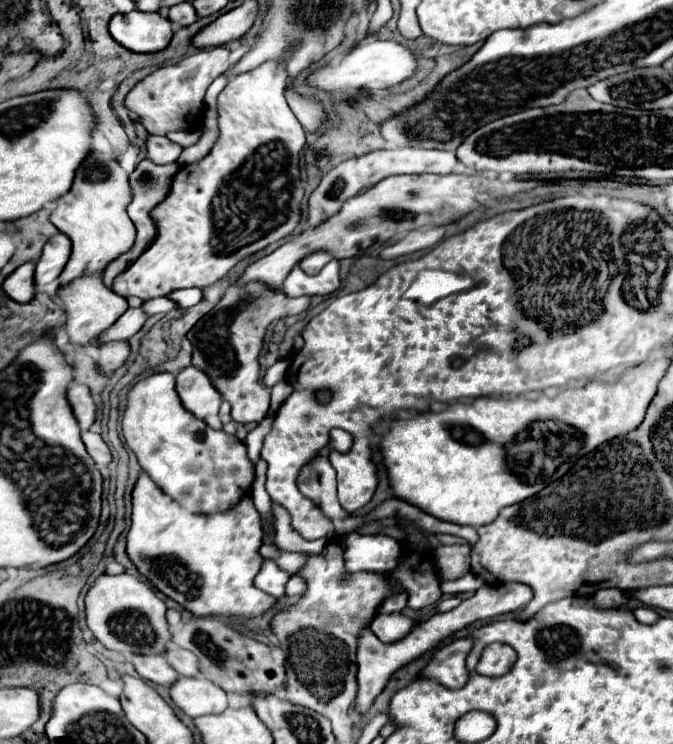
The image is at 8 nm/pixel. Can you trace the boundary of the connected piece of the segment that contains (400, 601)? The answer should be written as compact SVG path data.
M396 592L388 602L384 602L382 612L400 612L406 606L406 594L404 592Z

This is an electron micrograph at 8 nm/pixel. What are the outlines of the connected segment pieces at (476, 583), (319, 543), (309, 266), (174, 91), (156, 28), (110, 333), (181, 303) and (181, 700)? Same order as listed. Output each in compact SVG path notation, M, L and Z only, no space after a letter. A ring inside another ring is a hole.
M468 572L456 580L444 580L440 588L444 594L464 594L464 592L476 592L482 584L484 580L480 580L480 576Z
M272 501L272 508L276 518L274 544L281 550L288 552L320 553L327 540L325 538L314 541L303 539L291 526L288 511Z
M318 250L318 252L312 252L312 254L304 256L304 258L298 262L298 266L300 266L306 274L316 274L316 272L320 272L320 268L324 268L324 264L328 264L330 260L332 260L332 256L330 256L328 252Z
M224 46L200 50L176 64L162 66L142 78L126 96L126 108L138 116L148 134L168 134L174 130L194 130L202 120L204 94L208 86L230 66L230 52Z
M158 12L116 14L110 20L110 34L132 52L160 52L172 38L172 24Z
M132 308L132 310L126 310L124 316L120 316L108 330L100 332L98 338L96 338L96 344L102 346L102 344L108 344L108 342L114 342L114 340L128 340L132 334L136 334L142 324L146 322L148 316L144 316L144 312L140 312L140 308Z
M188 288L188 290L180 290L180 292L170 292L168 298L178 306L178 308L190 308L196 302L202 300L202 290L200 288Z
M180 676L170 686L172 702L190 718L204 714L218 714L226 704L226 692L206 678L186 678Z

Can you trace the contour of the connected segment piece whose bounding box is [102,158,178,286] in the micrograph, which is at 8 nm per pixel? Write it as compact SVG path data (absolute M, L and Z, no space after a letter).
M142 160L136 170L128 176L128 182L130 182L130 190L132 190L132 202L128 204L128 216L132 220L132 224L136 226L136 240L134 240L134 246L124 252L122 256L114 258L102 272L102 280L106 282L106 286L112 286L112 276L116 276L116 272L124 270L136 256L140 256L140 252L144 248L148 248L148 240L152 240L152 220L148 220L148 212L152 212L152 208L164 200L164 192L168 192L168 180L172 180L172 176L178 172L178 164L164 164L164 166L158 166L154 164L152 160Z

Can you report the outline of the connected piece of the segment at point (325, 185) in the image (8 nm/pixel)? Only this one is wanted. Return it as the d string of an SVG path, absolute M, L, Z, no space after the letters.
M398 148L398 150L374 150L358 158L350 158L346 162L340 162L336 168L332 168L318 184L318 188L308 198L308 222L310 226L320 224L320 220L326 220L332 216L332 212L338 212L340 206L356 196L360 190L378 184L380 180L394 176L394 174L450 174L454 172L458 160L454 152L446 150L414 150L414 148Z

